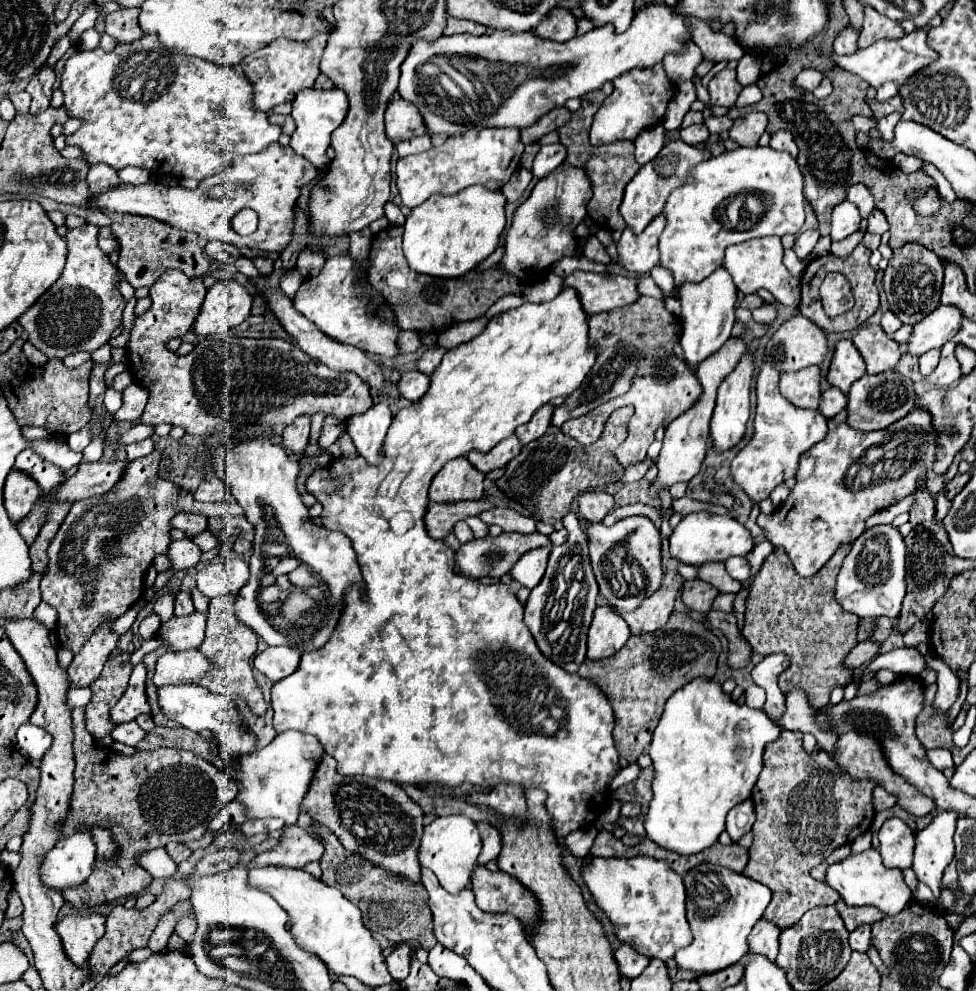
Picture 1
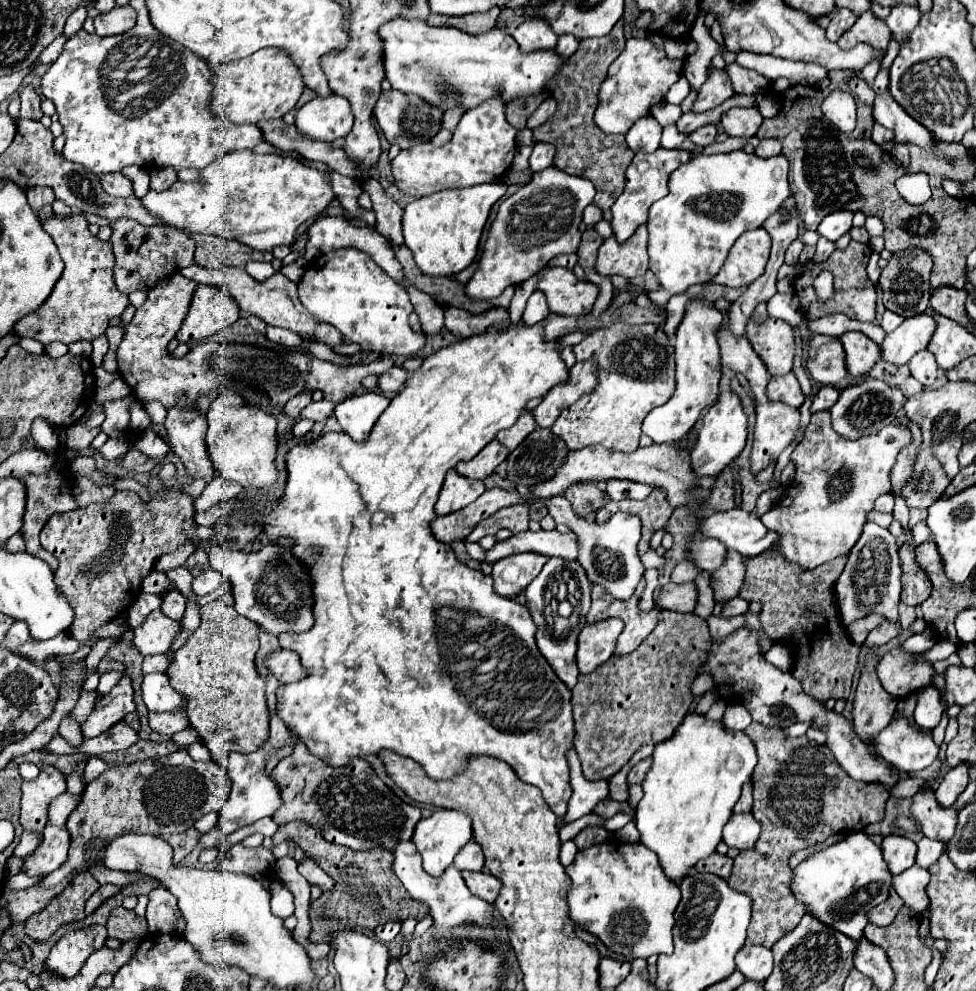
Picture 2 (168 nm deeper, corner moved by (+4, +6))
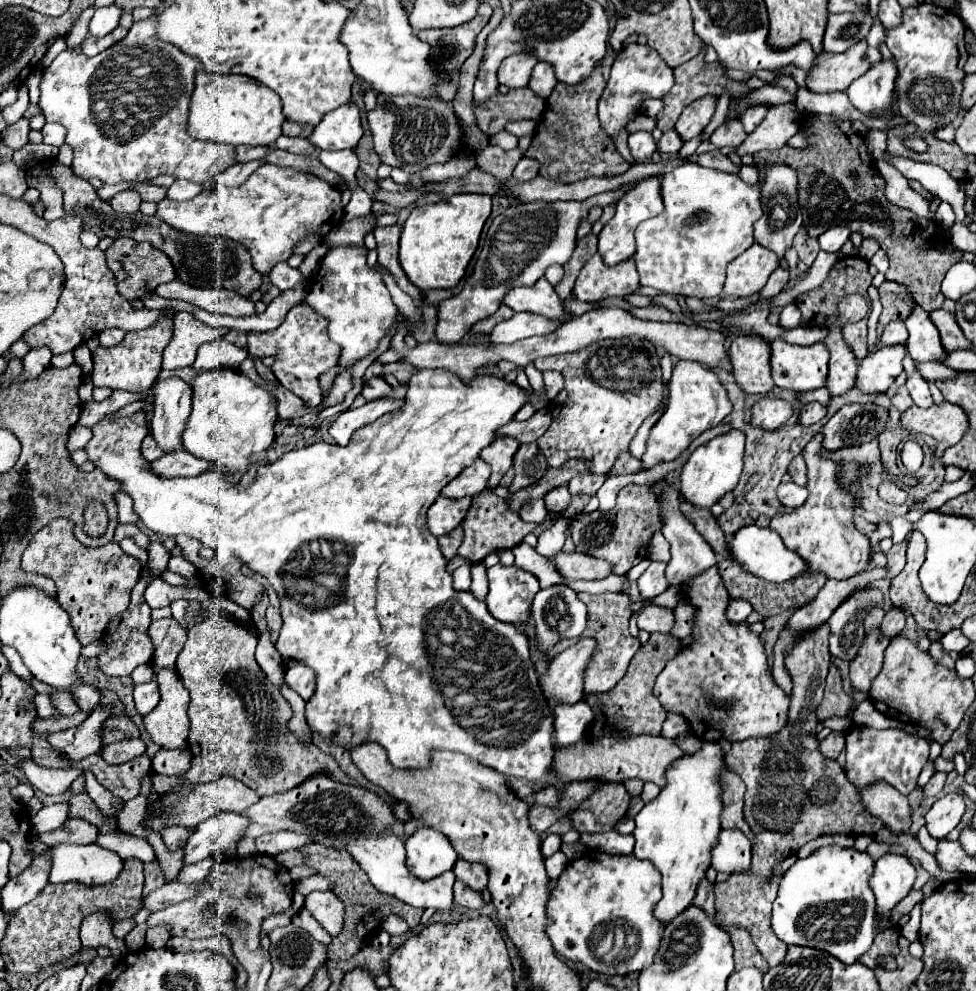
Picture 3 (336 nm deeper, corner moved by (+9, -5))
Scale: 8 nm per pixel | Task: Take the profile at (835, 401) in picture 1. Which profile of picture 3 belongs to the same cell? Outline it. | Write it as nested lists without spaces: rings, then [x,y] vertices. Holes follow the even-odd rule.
[[[812,402],[812,404],[802,406],[802,410],[798,414],[798,424],[800,426],[810,426],[810,424],[820,422],[824,416],[826,416],[826,406],[822,406],[818,402]]]

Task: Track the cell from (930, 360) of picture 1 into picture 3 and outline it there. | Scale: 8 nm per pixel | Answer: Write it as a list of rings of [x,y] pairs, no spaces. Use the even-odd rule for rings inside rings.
[[[904,356],[904,370],[908,372],[908,390],[910,390],[910,396],[914,400],[916,406],[920,408],[930,408],[932,406],[932,396],[930,396],[930,390],[928,390],[928,382],[920,376],[920,372],[916,370],[916,364],[910,356]]]

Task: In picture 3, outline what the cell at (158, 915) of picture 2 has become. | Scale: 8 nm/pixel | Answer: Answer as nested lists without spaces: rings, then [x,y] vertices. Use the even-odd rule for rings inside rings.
[[[170,882],[154,892],[150,892],[146,898],[144,898],[144,908],[150,910],[150,912],[156,912],[156,910],[164,910],[172,904],[178,904],[182,900],[188,900],[188,898],[194,898],[196,892],[204,888],[204,882],[196,884],[196,886],[184,886],[180,882]]]

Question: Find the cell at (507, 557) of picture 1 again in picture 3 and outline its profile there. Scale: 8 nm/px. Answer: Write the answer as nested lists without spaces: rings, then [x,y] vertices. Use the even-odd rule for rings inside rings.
[[[558,552],[554,558],[554,564],[558,566],[558,572],[568,580],[602,580],[612,574],[612,564],[600,558],[584,556],[584,554],[564,554]]]

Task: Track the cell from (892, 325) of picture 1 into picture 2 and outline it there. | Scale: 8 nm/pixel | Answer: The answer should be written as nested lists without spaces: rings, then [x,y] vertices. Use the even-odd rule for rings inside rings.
[[[885,311],[885,313],[883,313],[883,319],[881,319],[881,327],[889,333],[889,331],[893,331],[901,321],[903,321],[903,317],[899,317],[897,313],[893,313],[893,311]]]

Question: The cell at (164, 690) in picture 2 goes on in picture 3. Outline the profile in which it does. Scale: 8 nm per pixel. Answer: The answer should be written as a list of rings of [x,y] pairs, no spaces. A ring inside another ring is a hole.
[[[150,680],[146,684],[138,684],[134,686],[134,702],[136,702],[136,710],[146,716],[150,714],[150,710],[158,704],[158,682],[156,680]]]

